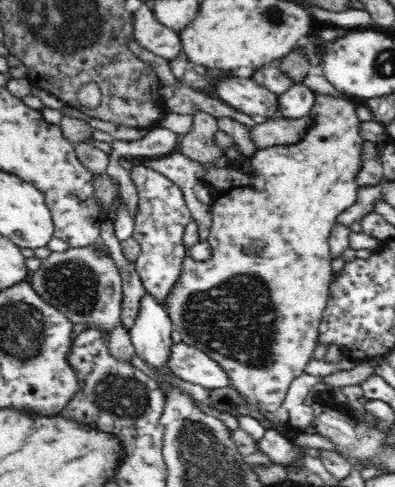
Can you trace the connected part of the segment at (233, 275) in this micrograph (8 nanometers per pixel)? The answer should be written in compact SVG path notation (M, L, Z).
M314 93L313 109L309 113L311 118L310 126L308 127L305 137L301 138L299 143L295 145L281 145L257 150L247 161L250 171L245 171L238 163L225 163L224 166L219 166L219 159L223 156L221 146L217 142L218 119L209 114L198 112L193 117L193 125L191 129L181 136L178 141L177 151L182 153L190 161L200 163L202 167L201 182L208 187L211 193L212 201L209 206L208 213L211 216L211 227L209 235L205 241L209 243L212 251L211 257L205 261L197 261L190 253L183 259L181 271L178 280L173 284L172 290L164 299L164 308L167 310L172 321L172 326L175 331L178 331L181 336L181 342L186 343L189 347L195 347L199 351L203 351L213 361L219 364L219 367L227 374L229 378L229 386L246 400L247 409L257 411L259 413L271 413L277 407L283 405L288 387L293 379L303 374L303 369L309 361L313 350L318 346L318 329L327 306L328 289L330 281L334 276L332 266L332 252L329 246L329 236L335 224L337 217L343 213L350 205L355 203L357 199L356 173L360 166L360 157L362 152L363 140L359 136L357 130L360 121L357 116L356 106L349 97L333 96L323 93Z

